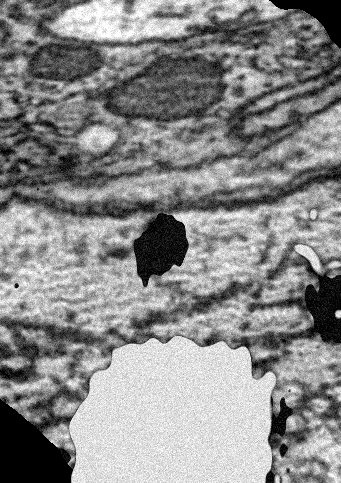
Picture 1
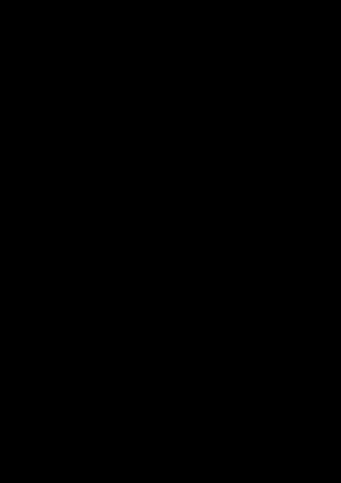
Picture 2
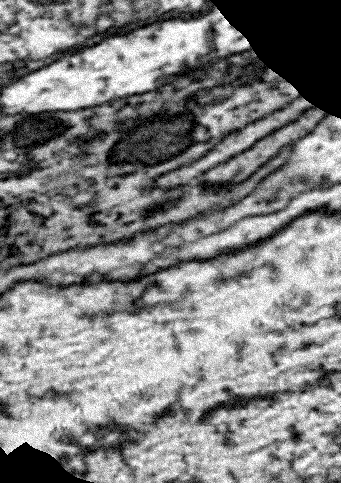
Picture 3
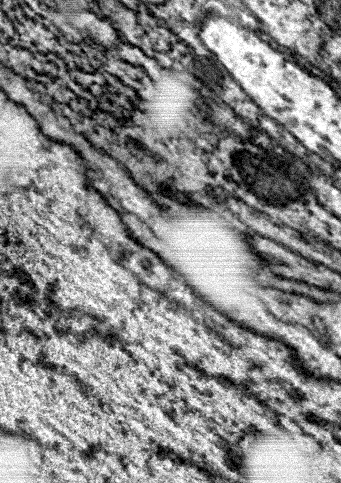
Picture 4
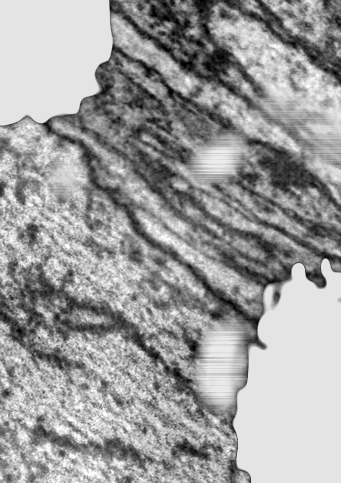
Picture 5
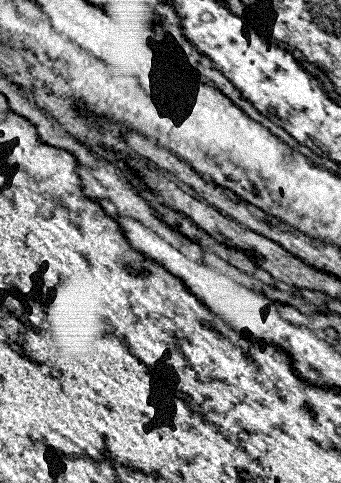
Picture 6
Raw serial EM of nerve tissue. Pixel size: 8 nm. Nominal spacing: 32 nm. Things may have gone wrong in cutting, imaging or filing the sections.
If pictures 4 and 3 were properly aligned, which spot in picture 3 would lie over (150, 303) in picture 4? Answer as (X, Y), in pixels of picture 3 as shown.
(193, 307)

